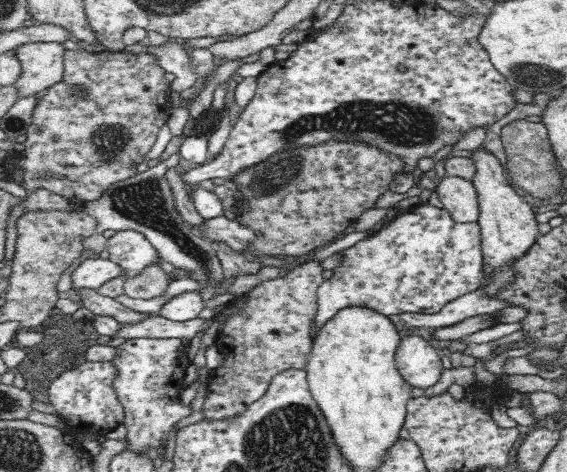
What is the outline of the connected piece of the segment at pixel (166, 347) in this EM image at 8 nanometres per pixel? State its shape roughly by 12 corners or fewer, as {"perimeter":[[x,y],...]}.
{"perimeter":[[181,339],[117,347],[126,449],[167,447],[192,365]]}

